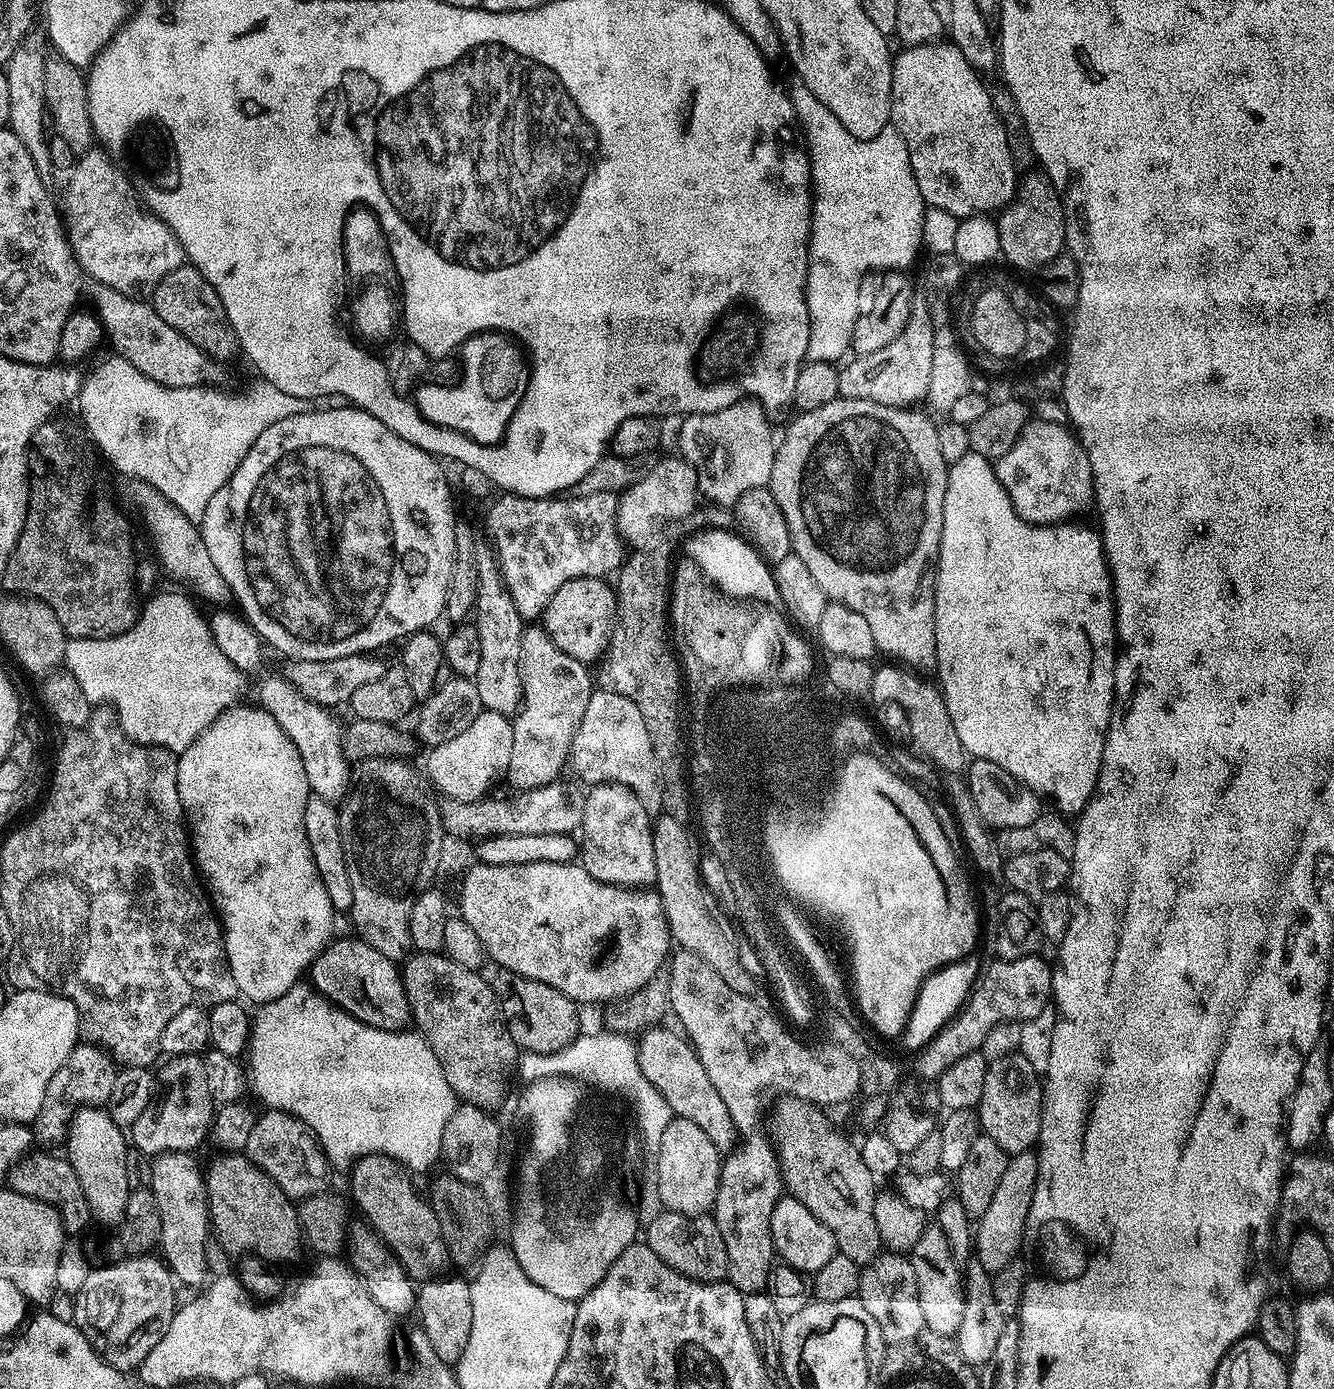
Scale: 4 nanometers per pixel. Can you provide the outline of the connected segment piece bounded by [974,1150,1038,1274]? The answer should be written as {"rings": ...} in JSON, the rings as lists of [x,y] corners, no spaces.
{"rings":[[[1035,1151],[1015,1153],[1009,1159],[1006,1166],[1006,1174],[1004,1175],[1005,1183],[998,1186],[998,1194],[994,1194],[994,1198],[990,1201],[990,1206],[986,1210],[986,1214],[982,1214],[978,1218],[978,1223],[974,1228],[974,1256],[982,1262],[982,1266],[989,1274],[1001,1272],[1006,1265],[1012,1260],[1017,1259],[1021,1255],[1022,1249],[1025,1247],[1024,1227],[1026,1226],[1026,1218],[1030,1210],[1030,1197],[1032,1189],[1038,1178],[1038,1166],[1036,1165],[1038,1156]]]}

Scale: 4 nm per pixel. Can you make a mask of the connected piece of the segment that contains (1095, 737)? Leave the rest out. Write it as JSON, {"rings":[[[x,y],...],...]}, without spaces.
{"rings":[[[969,451],[950,465],[944,499],[944,521],[940,539],[940,558],[936,570],[936,632],[937,650],[935,675],[940,675],[938,687],[944,693],[950,722],[962,738],[962,746],[969,757],[989,760],[1002,766],[1018,782],[1045,801],[1053,800],[1055,811],[1065,818],[1079,817],[1092,799],[1096,779],[1104,757],[1104,743],[1108,741],[1108,724],[1116,698],[1116,601],[1112,595],[1112,574],[1108,571],[1108,557],[1104,554],[1103,539],[1095,527],[1087,528],[1077,522],[1061,522],[1051,526],[1028,524],[1016,513],[1006,490],[998,482],[993,461],[977,452]]]}

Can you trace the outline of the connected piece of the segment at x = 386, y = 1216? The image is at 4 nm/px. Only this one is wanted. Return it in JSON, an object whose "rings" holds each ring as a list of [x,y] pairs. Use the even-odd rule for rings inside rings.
{"rings":[[[386,1155],[361,1156],[353,1166],[358,1170],[358,1197],[353,1203],[407,1275],[413,1281],[423,1282],[441,1271],[448,1260],[441,1224],[431,1203],[416,1190],[407,1168]]]}

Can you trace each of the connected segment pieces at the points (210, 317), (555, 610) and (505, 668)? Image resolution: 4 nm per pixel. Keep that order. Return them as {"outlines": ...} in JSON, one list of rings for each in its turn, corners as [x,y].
{"outlines":[[[[185,262],[178,270],[166,274],[166,278],[162,278],[162,282],[158,282],[158,286],[150,294],[150,303],[158,318],[166,322],[166,326],[174,326],[174,330],[190,338],[194,346],[208,355],[224,362],[238,352],[236,332],[222,306],[222,298],[218,298],[214,286],[210,286],[204,275],[191,264]]],[[[598,576],[574,578],[566,582],[550,598],[544,607],[542,627],[554,638],[554,646],[558,650],[566,650],[570,658],[578,658],[578,662],[591,665],[605,655],[612,639],[612,628],[616,624],[616,594],[613,585],[607,579]]],[[[480,542],[476,545],[478,592],[474,623],[478,630],[478,638],[482,642],[482,663],[479,664],[478,674],[474,679],[478,686],[481,707],[510,716],[519,709],[522,698],[520,647],[526,621],[520,615],[518,606],[514,606],[514,598],[510,598],[510,590],[506,586],[504,575],[500,573],[500,565],[493,549],[485,544]]]]}

